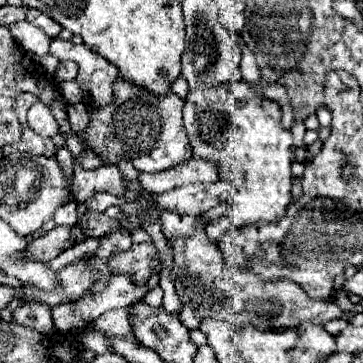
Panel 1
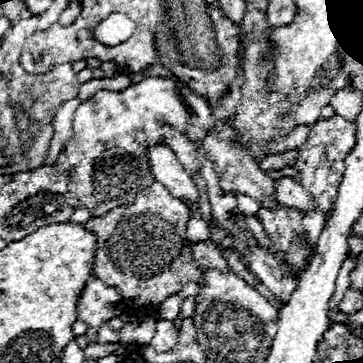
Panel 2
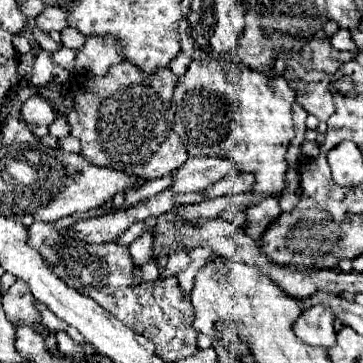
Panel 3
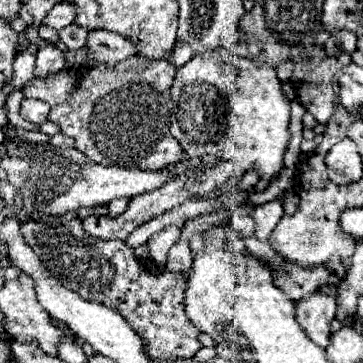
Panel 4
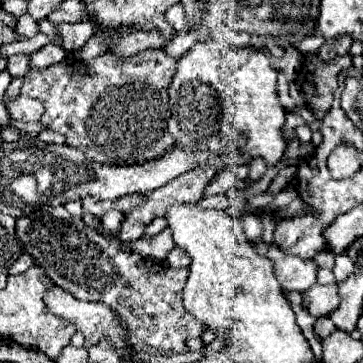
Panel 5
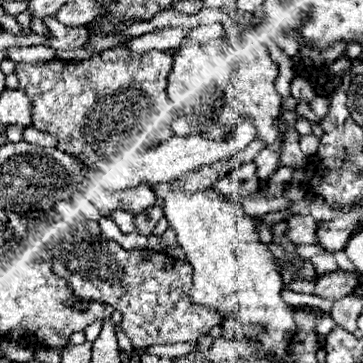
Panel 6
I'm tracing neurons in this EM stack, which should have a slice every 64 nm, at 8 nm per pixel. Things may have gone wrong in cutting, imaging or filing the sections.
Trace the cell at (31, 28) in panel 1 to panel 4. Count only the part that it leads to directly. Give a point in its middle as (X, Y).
(5, 5)

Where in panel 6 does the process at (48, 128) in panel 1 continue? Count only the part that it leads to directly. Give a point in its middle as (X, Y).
(13, 107)

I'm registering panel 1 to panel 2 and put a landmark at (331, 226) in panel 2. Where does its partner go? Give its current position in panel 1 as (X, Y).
(92, 309)

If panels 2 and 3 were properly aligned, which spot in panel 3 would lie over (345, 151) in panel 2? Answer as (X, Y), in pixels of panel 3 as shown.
(159, 346)

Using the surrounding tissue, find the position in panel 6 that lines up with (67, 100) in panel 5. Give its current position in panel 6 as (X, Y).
(63, 104)

